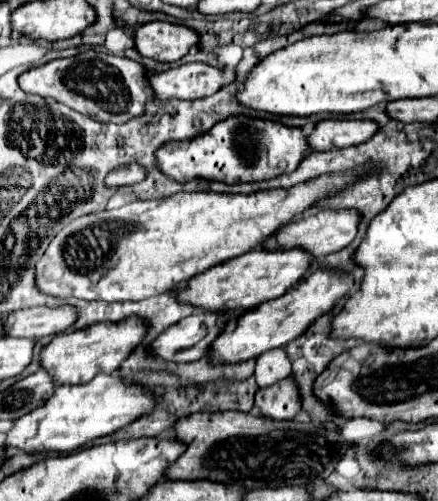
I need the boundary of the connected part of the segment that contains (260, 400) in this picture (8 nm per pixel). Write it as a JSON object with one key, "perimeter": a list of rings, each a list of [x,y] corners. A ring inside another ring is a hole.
{"perimeter":[[[293,376],[283,378],[277,384],[271,384],[267,388],[259,388],[255,394],[255,406],[261,408],[261,414],[273,420],[293,420],[299,412],[301,412],[301,394],[299,394],[299,386],[297,380]]]}

